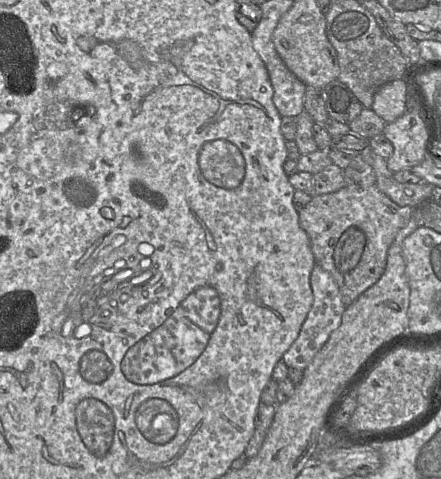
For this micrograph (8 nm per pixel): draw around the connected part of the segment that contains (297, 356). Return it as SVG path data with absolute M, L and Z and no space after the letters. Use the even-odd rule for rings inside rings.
M318 264L314 265L311 272L310 285L313 292L312 306L297 339L282 356L287 367L300 370L304 370L310 364L317 352L327 342L331 333L339 327L343 312L346 309L336 281L329 272Z

